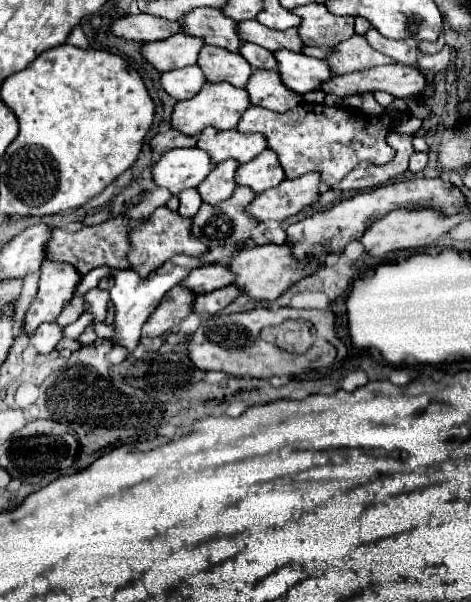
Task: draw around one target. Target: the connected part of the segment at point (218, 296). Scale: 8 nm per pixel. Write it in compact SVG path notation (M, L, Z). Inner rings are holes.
M228 285L210 293L198 295L194 301L194 311L196 313L206 313L206 315L216 315L220 313L226 305L230 305L238 295L242 295L242 289L236 285Z

